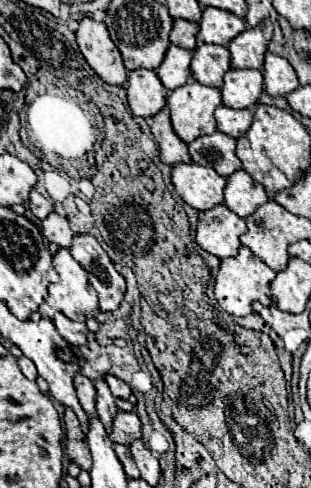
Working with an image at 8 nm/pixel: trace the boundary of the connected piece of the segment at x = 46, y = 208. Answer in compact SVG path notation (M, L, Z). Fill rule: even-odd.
M32 190L32 196L30 196L30 210L32 210L40 220L44 220L44 218L54 210L54 206L52 206L52 202L48 202L38 190Z

